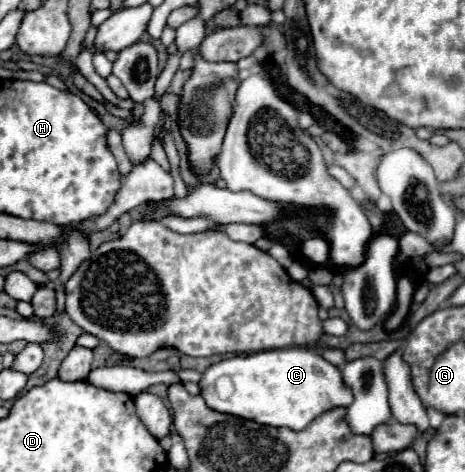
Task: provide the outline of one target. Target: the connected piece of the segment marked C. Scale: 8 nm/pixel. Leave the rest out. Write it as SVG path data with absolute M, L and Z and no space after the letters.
M284 348L284 350L266 350L266 352L256 352L256 354L248 354L248 356L232 356L226 360L220 360L212 366L208 366L208 370L202 372L202 378L198 382L200 386L200 396L204 398L204 402L222 414L232 414L238 418L246 418L246 420L254 420L258 424L266 424L266 426L288 426L292 430L302 430L306 428L318 414L332 410L336 406L350 406L354 396L350 392L350 388L344 386L342 382L342 374L336 366L332 366L330 362L326 362L320 354L308 350L308 348Z

